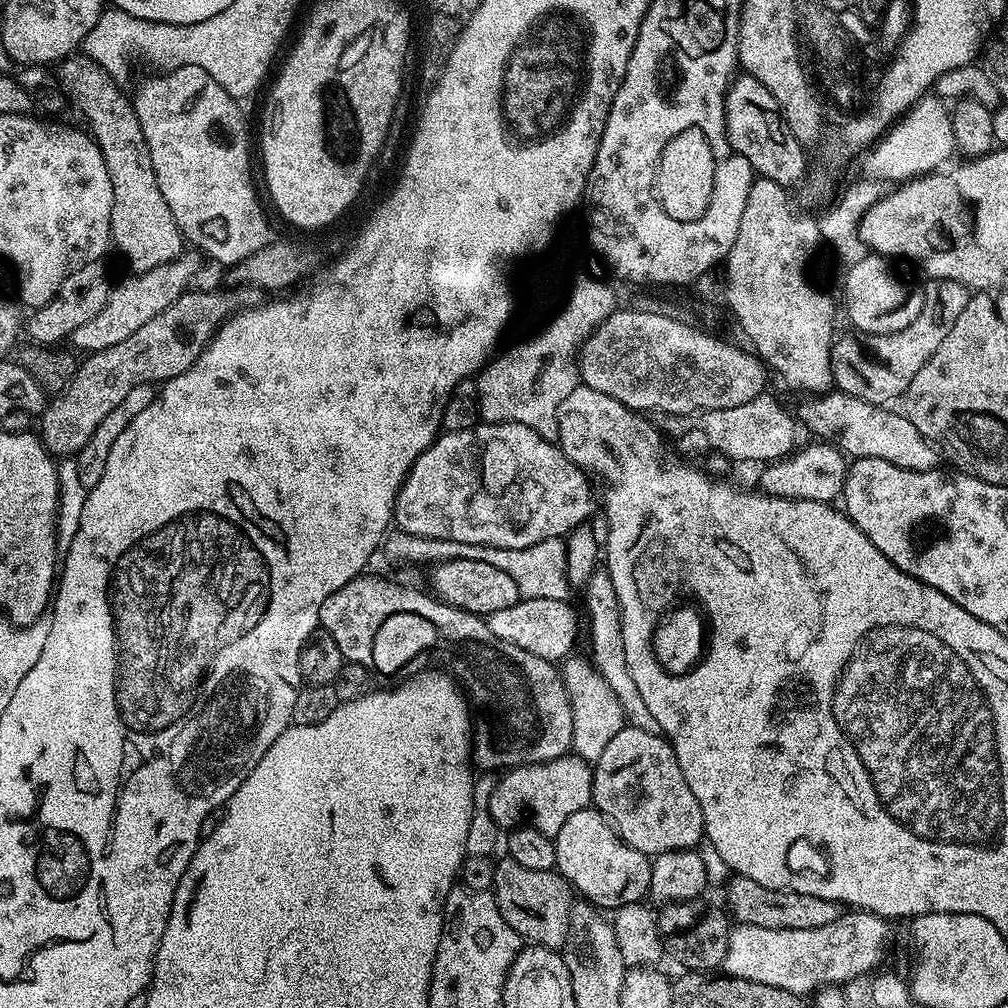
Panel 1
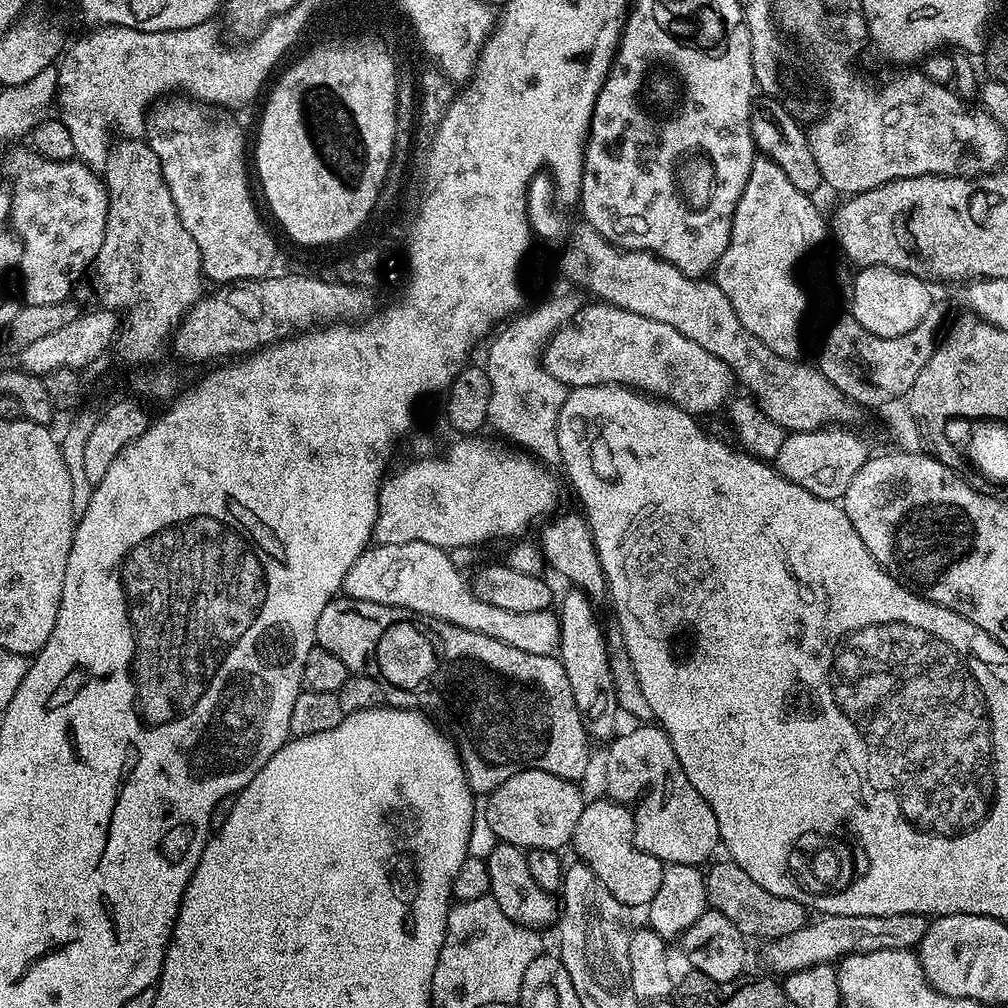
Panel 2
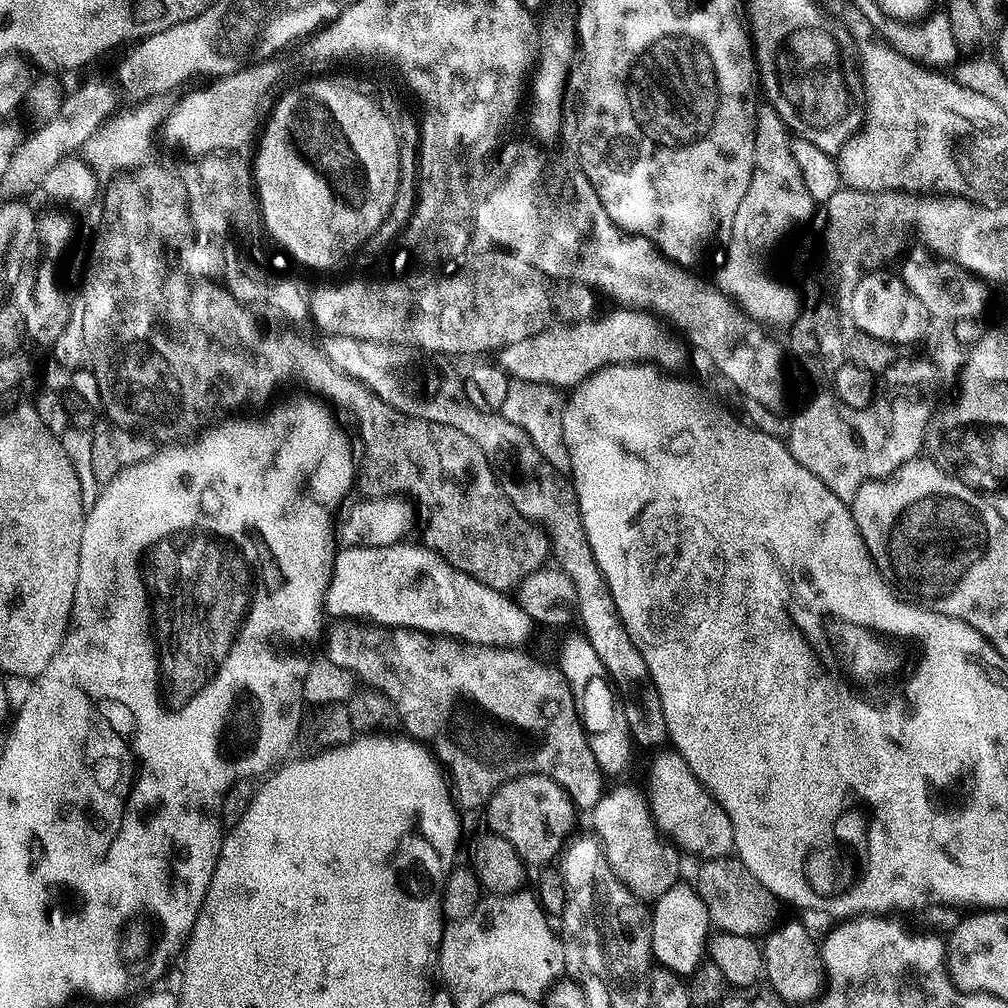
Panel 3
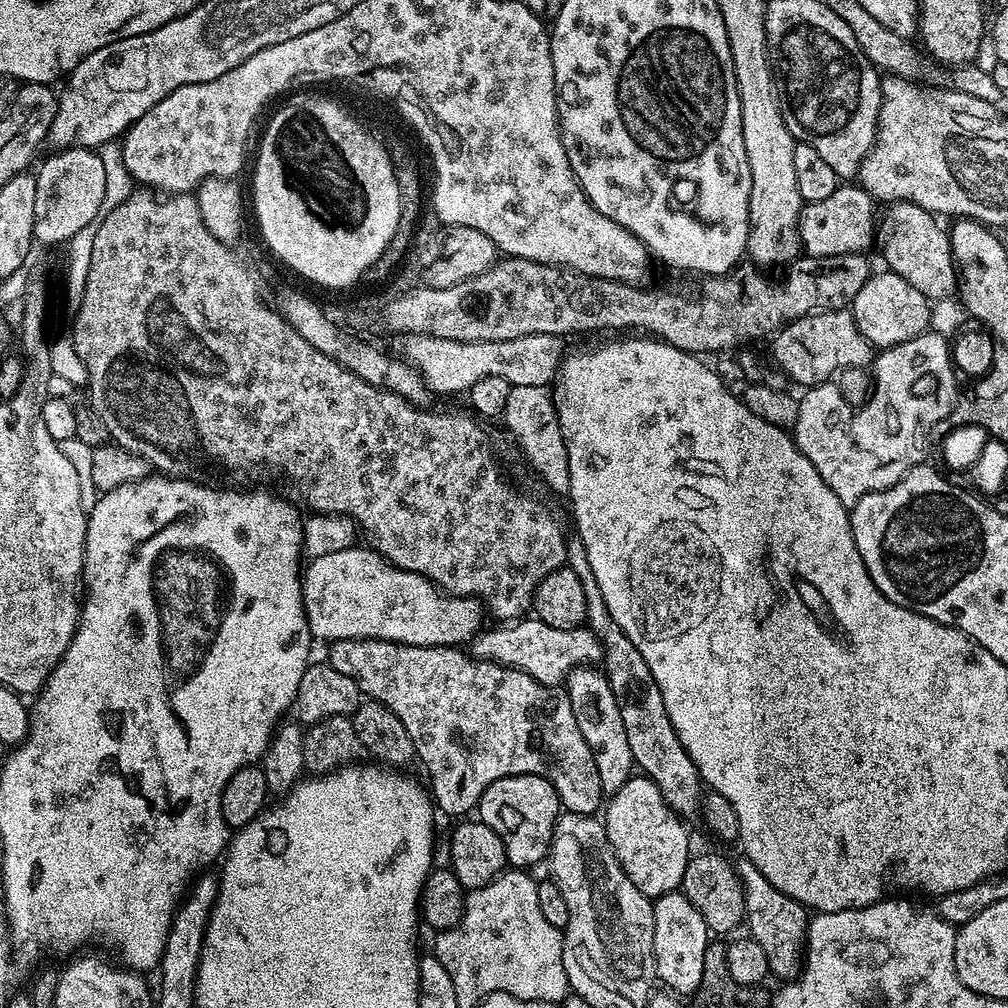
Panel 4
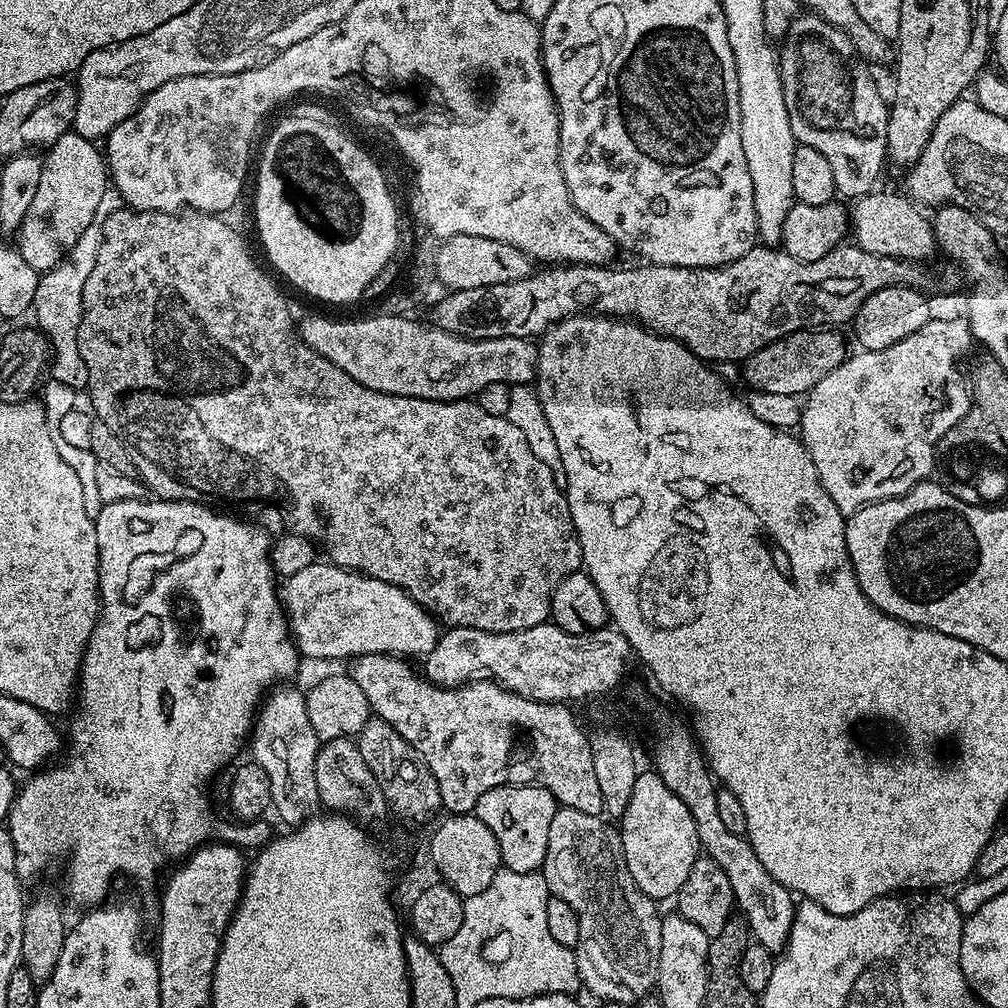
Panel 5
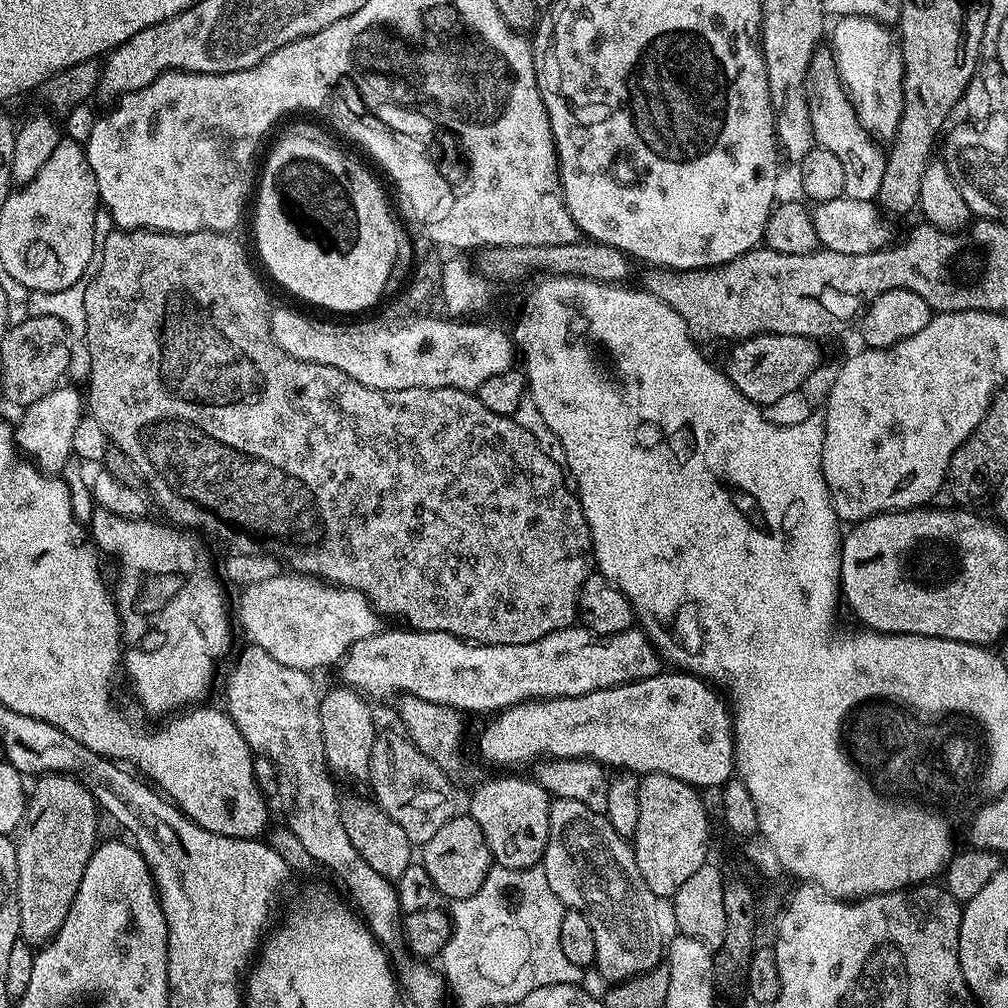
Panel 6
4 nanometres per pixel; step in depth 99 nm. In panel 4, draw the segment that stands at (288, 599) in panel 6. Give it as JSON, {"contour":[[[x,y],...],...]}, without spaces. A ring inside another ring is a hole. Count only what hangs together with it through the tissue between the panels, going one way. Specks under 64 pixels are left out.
{"contour":[[[353,546],[309,559],[302,572],[302,599],[308,628],[317,641],[365,639],[393,640],[399,644],[435,648],[464,646],[485,627],[486,609],[479,600],[471,596],[449,596],[422,574],[394,567],[379,552],[367,546]]]}

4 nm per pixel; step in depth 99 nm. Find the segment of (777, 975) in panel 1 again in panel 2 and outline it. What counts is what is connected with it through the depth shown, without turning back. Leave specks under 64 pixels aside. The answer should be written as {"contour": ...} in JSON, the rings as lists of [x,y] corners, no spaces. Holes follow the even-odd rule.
{"contour":[[[886,914],[885,916],[825,916],[813,919],[802,930],[794,930],[786,938],[778,938],[767,945],[764,960],[779,974],[832,964],[855,952],[874,950],[912,950],[922,942],[929,917],[918,914]]]}

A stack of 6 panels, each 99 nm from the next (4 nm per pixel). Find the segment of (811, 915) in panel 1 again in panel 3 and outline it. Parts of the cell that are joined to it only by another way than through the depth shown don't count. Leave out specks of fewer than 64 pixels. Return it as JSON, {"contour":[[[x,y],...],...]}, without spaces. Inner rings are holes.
{"contour":[[[735,855],[719,856],[713,860],[705,860],[696,872],[694,887],[706,906],[711,927],[721,932],[738,934],[739,936],[763,937],[777,927],[781,919],[781,901],[776,899],[750,870]]]}

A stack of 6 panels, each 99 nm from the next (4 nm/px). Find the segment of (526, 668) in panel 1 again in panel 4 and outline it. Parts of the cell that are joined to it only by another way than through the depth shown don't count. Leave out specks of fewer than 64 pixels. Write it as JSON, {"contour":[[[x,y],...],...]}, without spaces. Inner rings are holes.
{"contour":[[[337,640],[335,643],[331,645],[332,648],[328,652],[328,656],[326,656],[326,662],[331,668],[334,670],[339,670],[340,673],[346,674],[346,678],[354,678],[354,682],[359,686],[361,693],[369,700],[376,700],[382,706],[386,706],[393,712],[393,714],[398,718],[398,722],[402,722],[402,726],[406,726],[406,734],[410,734],[410,742],[414,746],[414,750],[416,751],[415,759],[417,761],[421,760],[424,763],[424,768],[428,771],[428,780],[427,783],[430,785],[430,795],[434,801],[435,807],[437,809],[440,808],[445,812],[448,816],[460,816],[456,818],[464,818],[469,815],[468,812],[477,807],[479,805],[480,799],[482,798],[482,794],[484,793],[490,785],[494,782],[498,782],[498,778],[510,778],[511,776],[547,776],[548,781],[552,783],[554,786],[554,790],[558,794],[558,798],[560,799],[561,805],[569,812],[577,812],[578,814],[582,814],[583,816],[590,816],[596,813],[599,813],[602,808],[602,801],[605,799],[606,794],[602,790],[602,786],[600,785],[600,779],[598,778],[598,766],[594,766],[594,754],[590,750],[590,746],[586,746],[586,738],[582,738],[582,730],[578,730],[578,718],[574,718],[574,706],[570,702],[570,698],[568,697],[567,691],[563,687],[553,686],[551,684],[543,684],[542,682],[538,682],[534,678],[530,678],[530,674],[526,674],[522,670],[518,670],[517,668],[506,668],[502,664],[496,664],[492,660],[477,660],[475,656],[469,654],[467,651],[461,650],[456,646],[441,646],[435,648],[434,646],[410,646],[409,644],[399,644],[398,642],[394,642],[393,640]]]}

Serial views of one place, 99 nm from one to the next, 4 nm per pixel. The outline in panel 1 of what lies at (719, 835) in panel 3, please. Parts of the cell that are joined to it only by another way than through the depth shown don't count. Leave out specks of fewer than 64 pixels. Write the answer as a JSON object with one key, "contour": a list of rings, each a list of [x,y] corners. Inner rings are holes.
{"contour":[[[631,726],[618,730],[592,768],[592,804],[631,848],[649,858],[695,849],[705,839],[702,806],[698,806],[694,790],[686,786],[682,766],[678,766],[672,745],[660,732],[647,732]]]}

